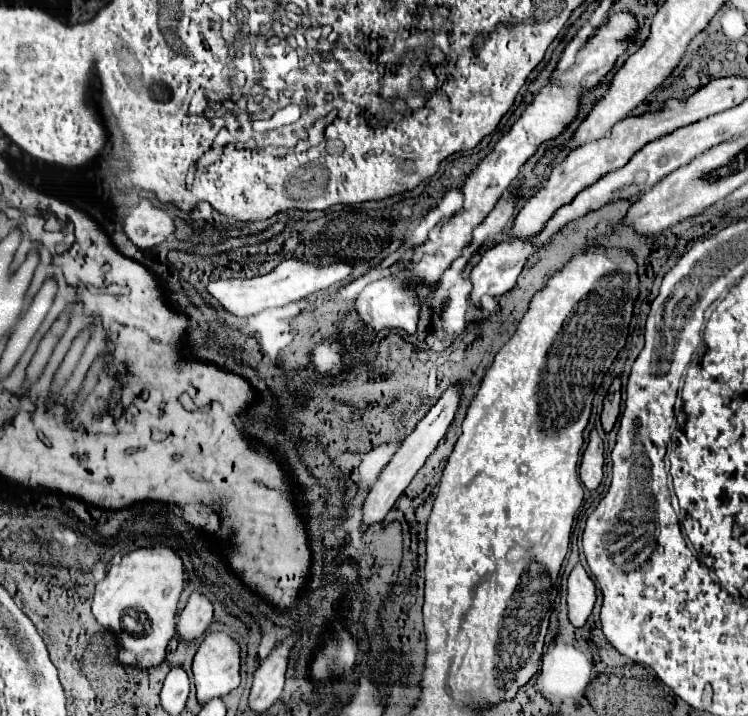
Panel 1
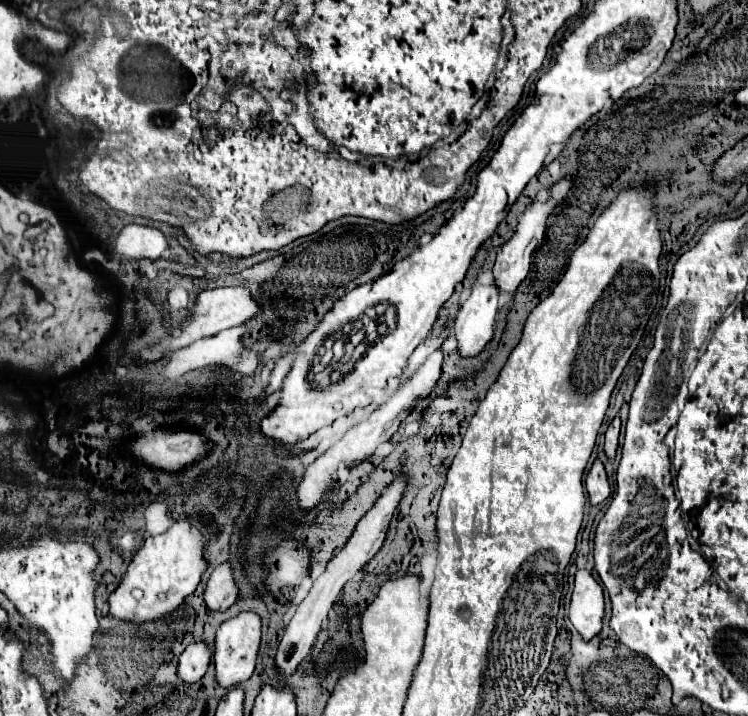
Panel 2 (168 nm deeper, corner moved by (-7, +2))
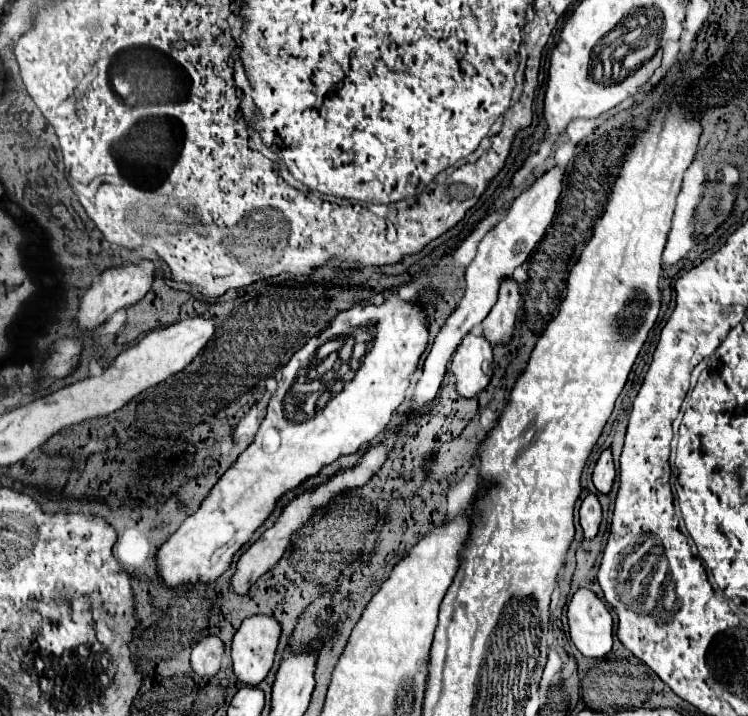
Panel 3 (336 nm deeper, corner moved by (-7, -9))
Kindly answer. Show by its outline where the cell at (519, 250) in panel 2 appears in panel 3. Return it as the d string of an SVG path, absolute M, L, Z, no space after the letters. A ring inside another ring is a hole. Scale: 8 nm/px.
M505 279L499 289L499 299L483 319L483 335L485 339L495 345L509 345L513 331L515 331L515 315L519 309L519 289L513 279Z

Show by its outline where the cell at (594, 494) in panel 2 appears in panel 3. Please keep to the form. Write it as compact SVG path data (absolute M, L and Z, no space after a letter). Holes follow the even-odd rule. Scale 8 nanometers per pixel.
M587 495L583 499L579 517L581 517L581 527L583 527L585 539L593 539L599 533L599 525L601 525L601 505L595 495Z

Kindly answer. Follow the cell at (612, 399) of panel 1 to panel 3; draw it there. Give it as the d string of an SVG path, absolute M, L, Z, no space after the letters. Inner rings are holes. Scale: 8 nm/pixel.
M605 449L595 465L595 471L593 471L593 485L599 493L607 495L613 487L613 481L615 481L615 467L613 467L613 457L611 457L611 449Z

